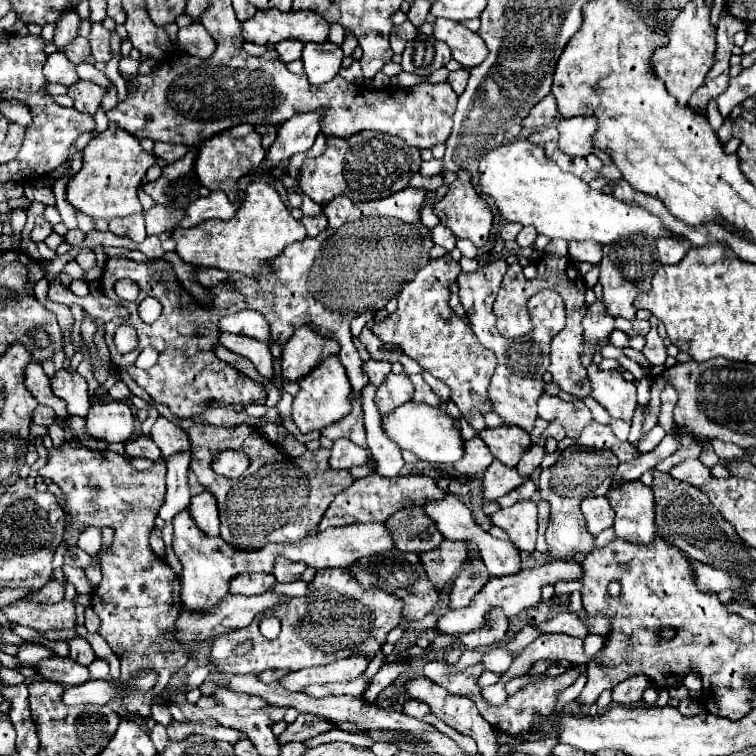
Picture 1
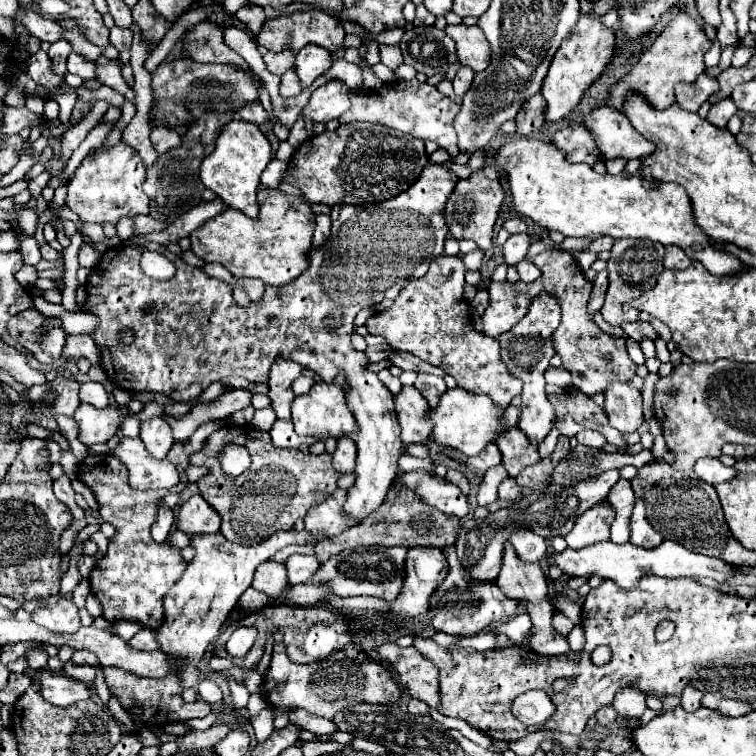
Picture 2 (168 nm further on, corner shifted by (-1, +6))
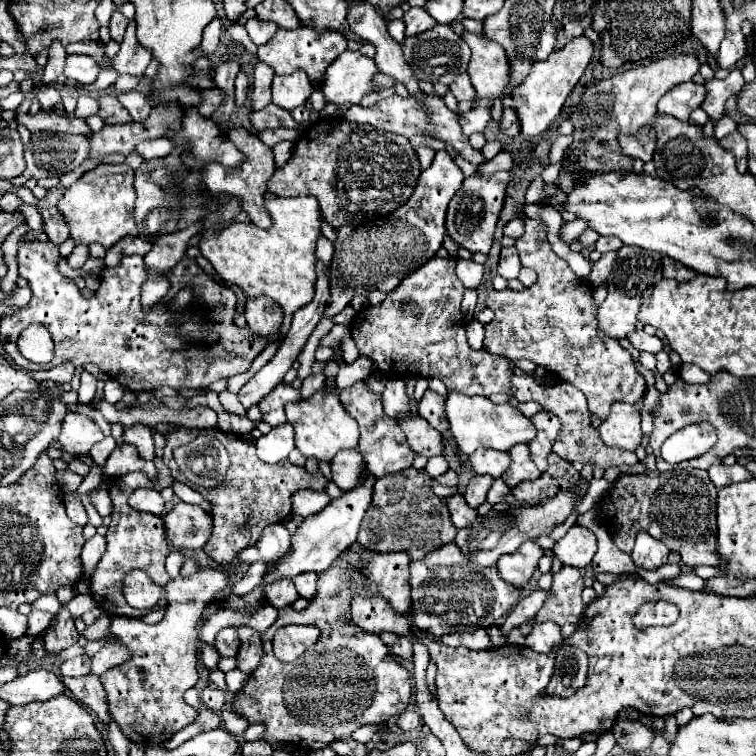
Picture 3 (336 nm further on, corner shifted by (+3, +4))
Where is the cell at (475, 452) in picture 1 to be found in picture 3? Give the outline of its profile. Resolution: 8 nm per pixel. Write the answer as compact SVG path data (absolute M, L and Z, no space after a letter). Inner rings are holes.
M479 449L471 455L471 463L477 475L491 475L491 477L501 477L509 463L511 457L503 451L495 451L495 449Z

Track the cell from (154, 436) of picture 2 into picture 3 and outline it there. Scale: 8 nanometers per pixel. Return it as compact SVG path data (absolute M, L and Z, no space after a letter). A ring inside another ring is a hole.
M131 425L125 427L123 433L123 441L137 447L137 453L141 459L151 461L155 455L155 447L153 447L153 433L147 425Z

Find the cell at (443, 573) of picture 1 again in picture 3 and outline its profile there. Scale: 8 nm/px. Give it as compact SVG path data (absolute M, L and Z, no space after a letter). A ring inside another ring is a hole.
M357 541L339 557L331 567L317 575L317 599L301 613L291 611L289 621L299 617L321 629L317 643L305 651L293 663L275 659L271 639L275 627L267 629L263 639L263 657L259 667L249 675L241 691L235 693L233 709L245 717L251 725L263 723L265 731L259 739L267 741L273 749L293 747L307 753L327 747L329 743L349 737L355 729L367 723L383 723L393 715L407 709L411 699L411 675L395 663L389 647L375 633L367 633L351 623L351 611L339 609L339 603L347 603L345 591L351 585L351 571L363 571L367 575L369 589L379 591L395 611L407 615L411 605L409 587L409 555L405 553L375 553L361 547Z

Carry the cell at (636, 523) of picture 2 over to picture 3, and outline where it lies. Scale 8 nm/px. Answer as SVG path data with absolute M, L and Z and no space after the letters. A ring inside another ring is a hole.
M641 531L637 535L631 559L639 569L651 571L651 569L663 567L667 563L667 555L669 555L669 549L667 549L665 543L659 543L659 539Z

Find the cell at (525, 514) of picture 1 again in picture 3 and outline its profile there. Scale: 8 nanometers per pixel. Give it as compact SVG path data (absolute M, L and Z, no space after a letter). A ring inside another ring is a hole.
M527 541L519 547L519 551L515 551L513 555L505 555L497 561L497 569L499 575L505 583L511 583L513 587L523 587L533 571L537 569L537 561L543 555L541 547L535 541Z

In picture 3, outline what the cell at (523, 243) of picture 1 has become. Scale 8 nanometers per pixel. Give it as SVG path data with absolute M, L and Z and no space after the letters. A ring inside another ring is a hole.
M503 247L501 249L501 257L499 257L497 273L501 277L505 277L505 279L517 279L519 269L521 269L521 261L519 261L517 249L515 247Z

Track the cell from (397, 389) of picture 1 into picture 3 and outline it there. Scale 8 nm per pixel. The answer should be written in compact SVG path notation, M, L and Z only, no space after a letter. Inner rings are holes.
M407 415L405 419L399 421L409 447L423 457L435 457L443 453L443 435L435 431L421 415Z

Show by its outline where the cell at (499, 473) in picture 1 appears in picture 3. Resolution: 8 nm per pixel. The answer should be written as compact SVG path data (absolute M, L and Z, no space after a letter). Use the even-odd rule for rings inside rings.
M475 475L475 477L469 481L469 485L467 485L465 493L463 493L465 501L469 503L469 507L477 509L477 507L485 501L485 495L487 495L491 483L493 483L493 477L489 477L489 475L481 475L481 477Z

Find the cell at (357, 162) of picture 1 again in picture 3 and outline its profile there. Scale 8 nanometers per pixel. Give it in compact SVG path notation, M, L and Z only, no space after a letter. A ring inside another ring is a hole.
M325 117L307 125L299 135L291 161L269 181L269 193L317 197L323 219L337 229L343 223L369 223L401 207L411 197L419 173L419 161L407 137L349 123L343 117Z

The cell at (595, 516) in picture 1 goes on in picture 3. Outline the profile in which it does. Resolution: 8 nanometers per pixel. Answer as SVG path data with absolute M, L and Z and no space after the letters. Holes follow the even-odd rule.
M573 525L567 535L553 545L551 551L563 565L585 569L597 551L597 539L589 529Z

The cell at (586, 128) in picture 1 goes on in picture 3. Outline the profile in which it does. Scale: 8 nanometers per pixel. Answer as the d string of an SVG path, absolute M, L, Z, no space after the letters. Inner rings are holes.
M647 125L637 131L637 135L619 135L619 143L623 149L623 155L635 157L641 161L651 161L655 151L655 131L653 125Z

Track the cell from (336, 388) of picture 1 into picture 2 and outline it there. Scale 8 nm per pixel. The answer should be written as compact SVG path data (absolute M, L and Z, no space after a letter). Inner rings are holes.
M337 375L333 379L333 383L315 383L311 387L309 393L295 397L293 405L291 405L291 413L293 413L293 425L295 425L295 433L297 435L313 435L313 437L345 437L353 431L357 431L355 419L347 407L347 393L349 393L349 385L343 379L343 375Z

